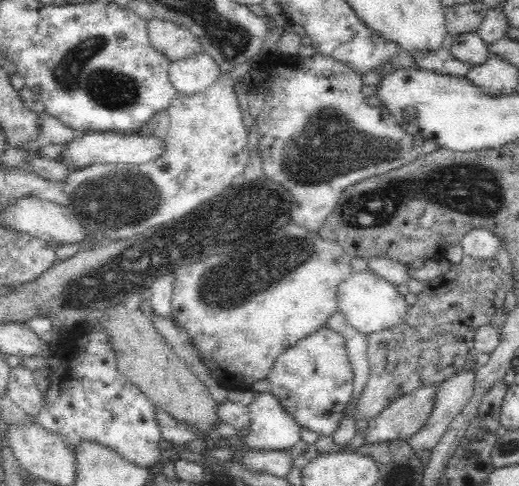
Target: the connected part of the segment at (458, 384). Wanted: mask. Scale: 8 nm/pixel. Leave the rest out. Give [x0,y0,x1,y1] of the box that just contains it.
[406,369,475,458]

